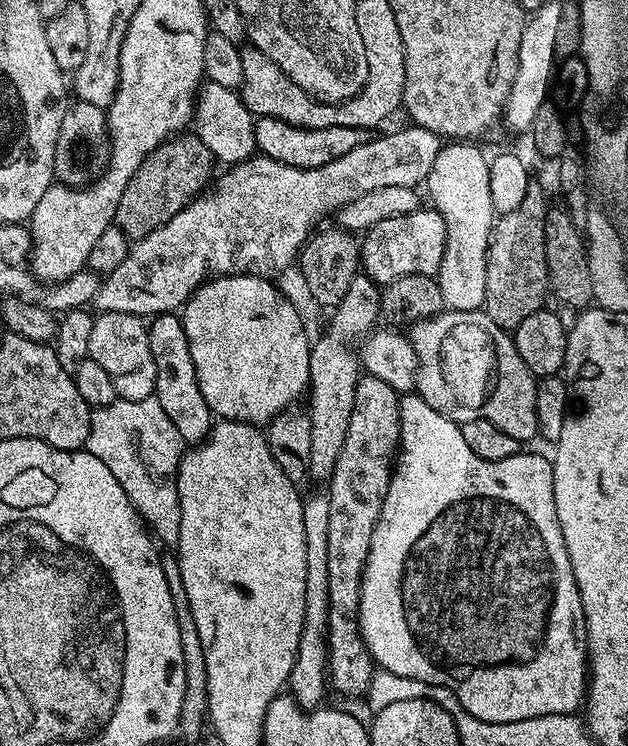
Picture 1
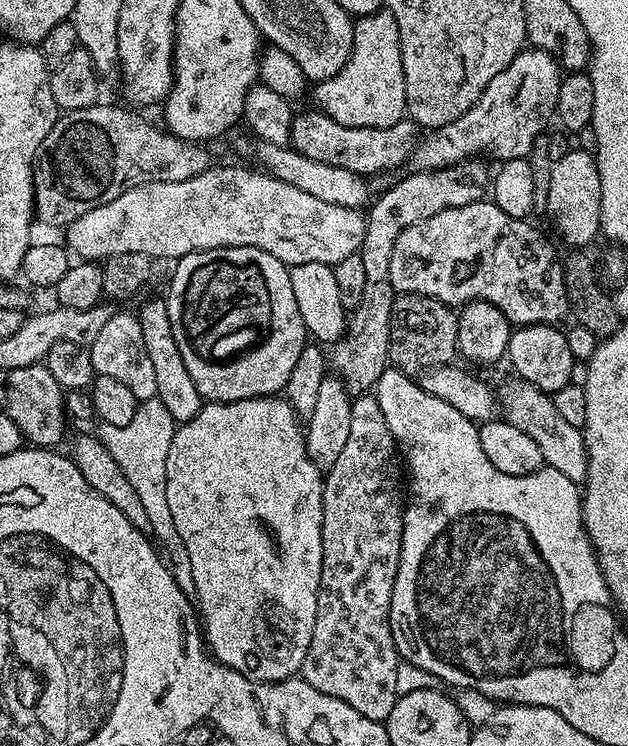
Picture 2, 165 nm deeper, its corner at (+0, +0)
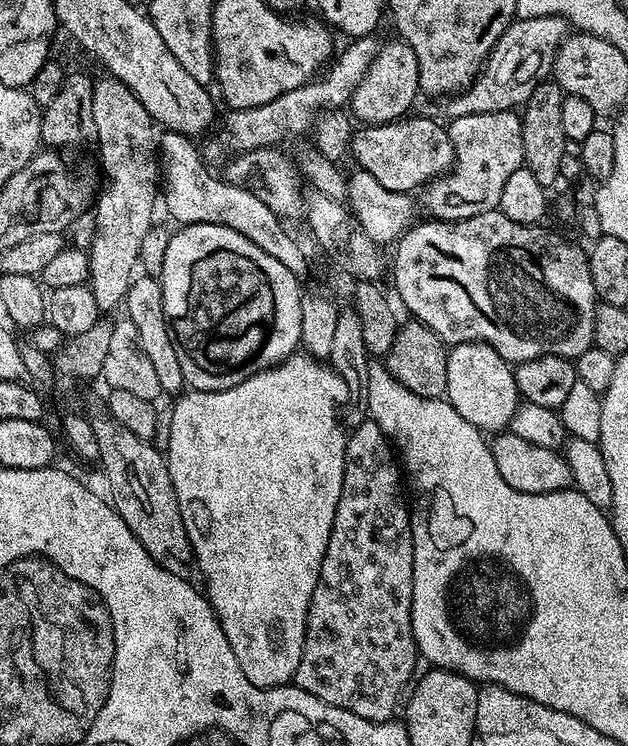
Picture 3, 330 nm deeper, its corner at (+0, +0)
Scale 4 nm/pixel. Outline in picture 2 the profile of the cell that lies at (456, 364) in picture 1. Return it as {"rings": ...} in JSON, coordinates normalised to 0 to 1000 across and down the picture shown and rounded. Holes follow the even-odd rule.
{"rings":[[[830,509],[817,511],[796,523],[803,560],[831,578],[831,582],[839,582],[850,587],[850,592],[857,592],[857,603],[863,603],[863,614],[871,626],[895,630],[895,635],[901,635],[901,641],[908,641],[919,651],[928,650],[936,638],[936,610],[928,578],[896,562],[884,548],[874,527]]]}

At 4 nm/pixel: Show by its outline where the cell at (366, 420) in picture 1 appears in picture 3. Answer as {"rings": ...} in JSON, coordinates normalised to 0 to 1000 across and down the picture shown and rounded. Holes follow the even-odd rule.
{"rings":[[[591,560],[553,580],[545,668],[532,684],[525,727],[513,748],[506,786],[500,786],[487,828],[484,875],[468,908],[470,921],[513,936],[525,946],[557,952],[570,962],[607,971],[632,958],[631,942],[645,932],[666,875],[656,843],[659,796],[659,727],[653,676],[643,672],[646,654],[637,650],[640,627],[632,607],[611,578]]]}

